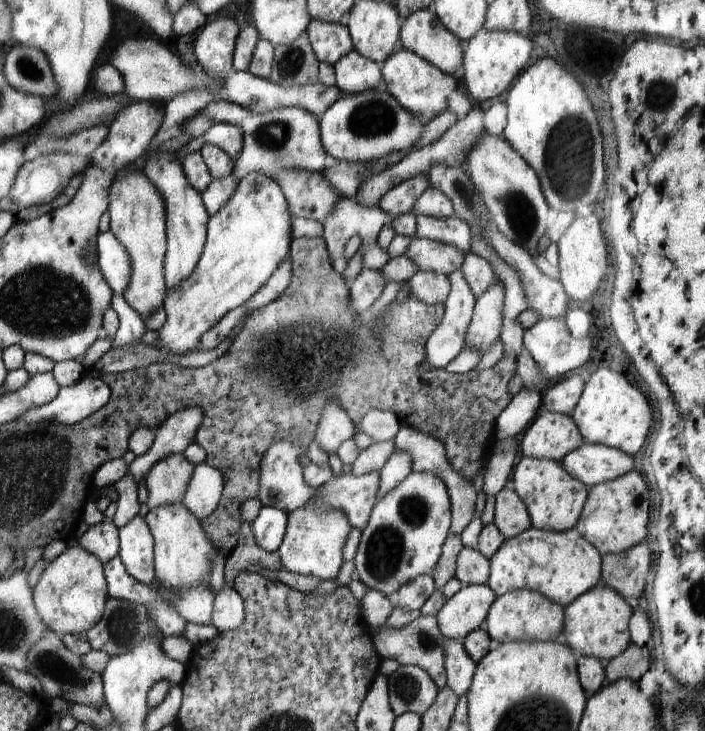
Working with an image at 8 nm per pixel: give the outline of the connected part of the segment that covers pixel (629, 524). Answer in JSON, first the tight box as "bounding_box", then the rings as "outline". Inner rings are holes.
{"bounding_box":[575,468,649,555],"outline":[[[633,468],[620,478],[614,478],[614,480],[589,488],[575,528],[601,555],[626,552],[647,540],[646,525],[649,508],[648,486],[640,473]]]}

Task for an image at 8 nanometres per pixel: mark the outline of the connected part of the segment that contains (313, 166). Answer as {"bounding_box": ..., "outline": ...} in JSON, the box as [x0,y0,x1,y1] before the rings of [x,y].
{"bounding_box":[202,100,326,179],"outline":[[[225,100],[210,102],[202,113],[210,122],[232,123],[242,128],[243,147],[236,158],[234,176],[241,179],[250,172],[271,177],[278,170],[308,170],[322,173],[326,170],[326,155],[319,131],[319,119],[311,112],[298,107],[284,107],[278,110],[254,114],[238,104]]]}

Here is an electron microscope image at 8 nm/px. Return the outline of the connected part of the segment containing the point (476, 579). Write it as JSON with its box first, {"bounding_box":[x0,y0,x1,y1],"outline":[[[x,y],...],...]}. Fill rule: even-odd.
{"bounding_box":[455,547,489,585],"outline":[[[463,547],[457,556],[455,577],[463,585],[486,585],[489,576],[489,560],[478,549]]]}

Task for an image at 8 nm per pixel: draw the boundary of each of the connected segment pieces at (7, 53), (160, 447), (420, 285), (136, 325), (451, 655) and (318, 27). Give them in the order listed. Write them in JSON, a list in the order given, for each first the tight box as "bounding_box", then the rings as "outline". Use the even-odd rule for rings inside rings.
[{"bounding_box":[3,42,58,98],"outline":[[[13,42],[4,51],[3,73],[6,82],[24,94],[48,98],[58,92],[46,54],[34,46]]]},{"bounding_box":[128,408,202,488],"outline":[[[185,408],[173,414],[157,429],[152,446],[142,454],[136,456],[129,466],[128,474],[136,480],[136,486],[142,488],[150,472],[150,468],[170,454],[183,454],[186,447],[193,441],[196,428],[202,424],[202,410],[200,408]]]},{"bounding_box":[409,271,451,304],"outline":[[[418,271],[409,280],[410,296],[415,296],[418,300],[422,300],[424,304],[444,304],[448,294],[450,294],[451,284],[450,280],[445,274],[435,273],[432,271]]]},{"bounding_box":[110,296,147,348],"outline":[[[112,296],[110,308],[116,311],[119,318],[119,327],[112,340],[112,347],[128,348],[139,344],[140,338],[147,331],[141,315],[126,302],[123,296]]]},{"bounding_box":[444,638,476,697],"outline":[[[450,638],[446,639],[444,644],[444,664],[447,685],[452,688],[452,692],[458,697],[468,692],[476,670],[476,663],[470,658],[463,644],[450,640]]]},{"bounding_box":[307,19,354,66],"outline":[[[314,19],[307,28],[310,44],[320,63],[334,66],[354,50],[350,32],[343,22],[329,23]]]}]

